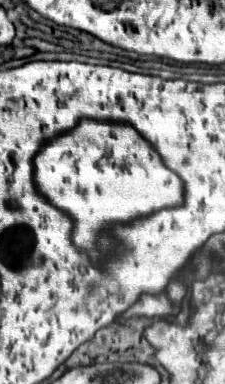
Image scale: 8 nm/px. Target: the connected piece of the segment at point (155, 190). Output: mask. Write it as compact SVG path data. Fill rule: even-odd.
M80 121L72 131L48 141L34 159L34 181L36 189L58 209L64 209L74 219L72 241L76 247L84 249L94 261L104 259L114 253L114 243L106 237L106 231L114 223L128 223L132 219L144 217L164 205L182 203L182 183L152 149L152 145L140 137L136 129L120 123L100 123L100 121Z

